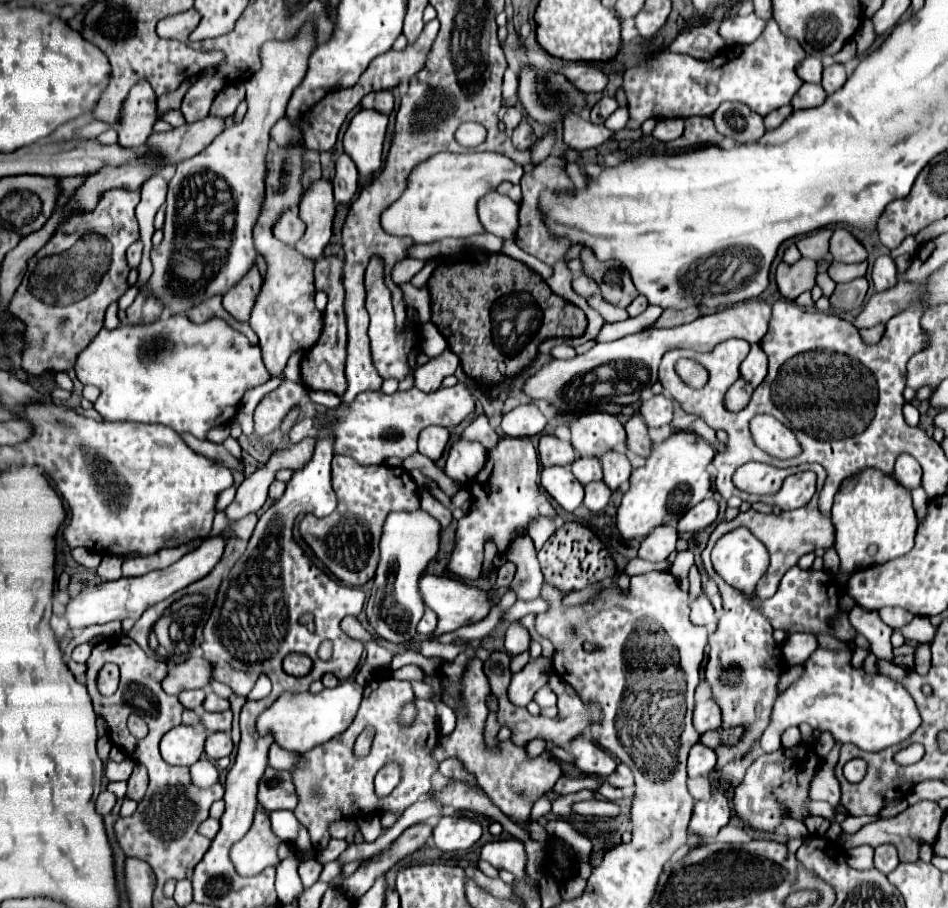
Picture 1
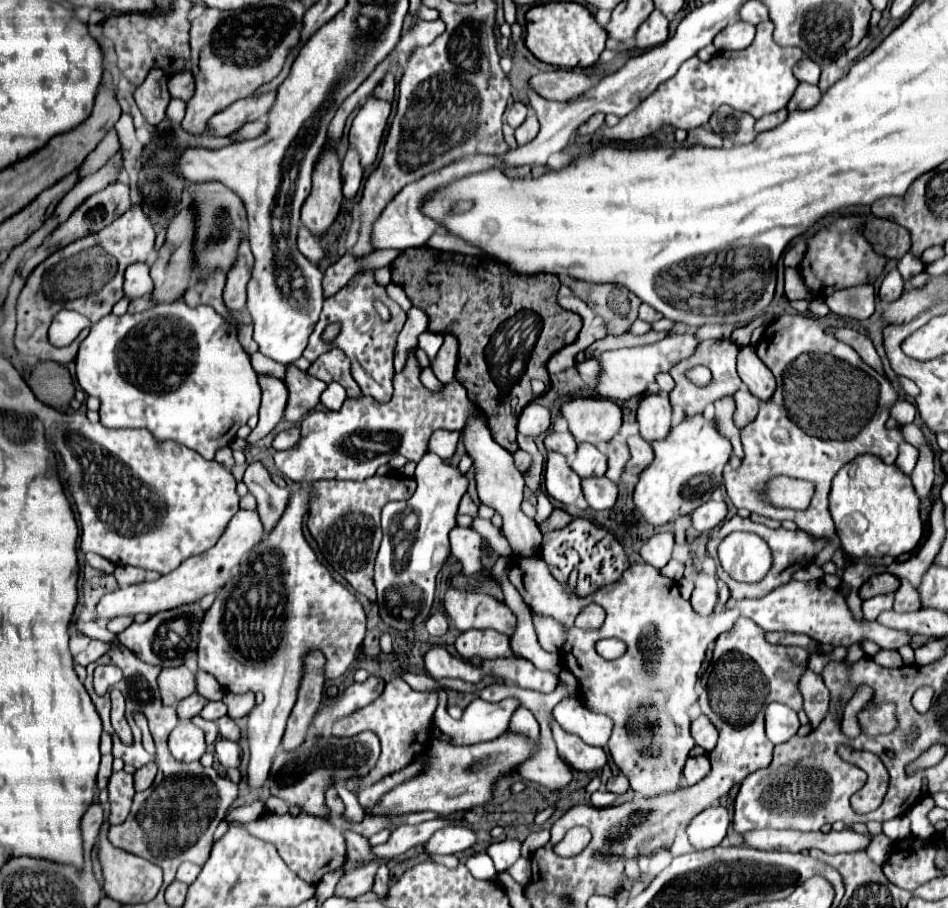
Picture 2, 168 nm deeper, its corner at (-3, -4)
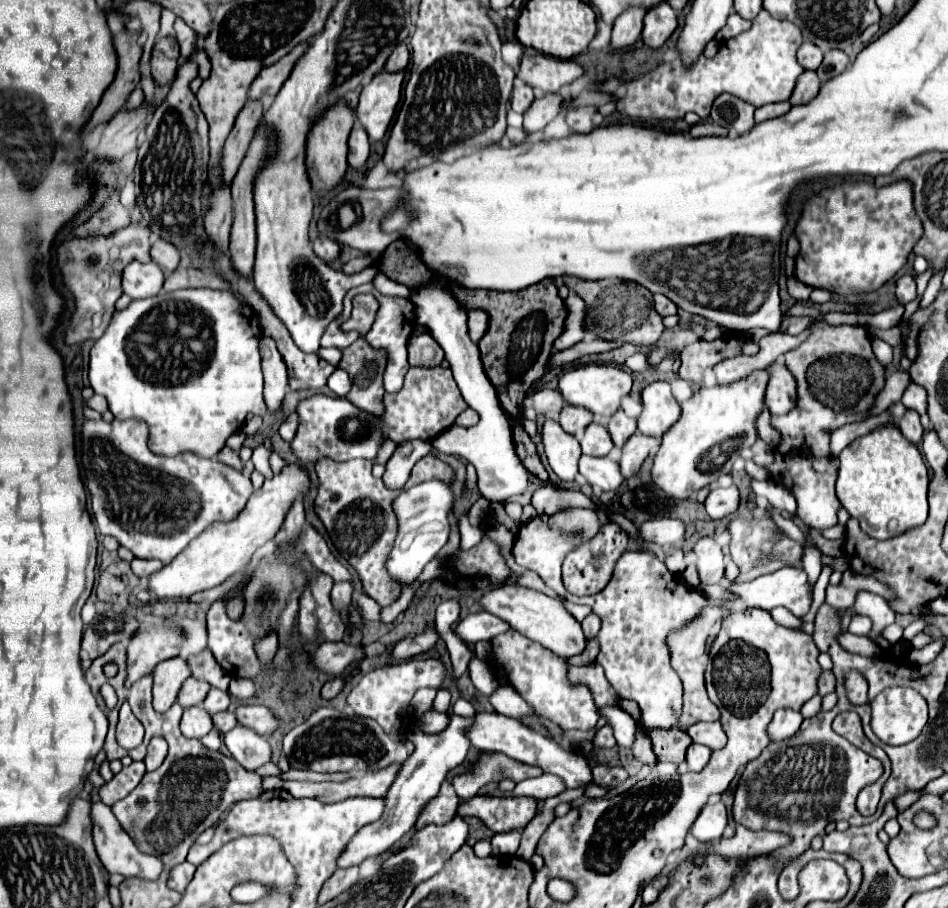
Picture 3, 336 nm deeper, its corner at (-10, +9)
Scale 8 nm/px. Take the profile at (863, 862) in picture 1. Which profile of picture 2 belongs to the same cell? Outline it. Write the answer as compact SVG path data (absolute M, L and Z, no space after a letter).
M881 833L879 837L875 837L873 843L867 847L869 859L871 859L873 863L877 863L877 865L883 865L883 863L887 861L889 851L891 851L891 841L889 841L883 833Z

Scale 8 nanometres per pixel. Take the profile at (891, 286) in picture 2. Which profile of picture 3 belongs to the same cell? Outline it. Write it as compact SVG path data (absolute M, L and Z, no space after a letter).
M902 276L896 284L896 298L900 304L908 304L912 300L916 300L916 282L912 276Z

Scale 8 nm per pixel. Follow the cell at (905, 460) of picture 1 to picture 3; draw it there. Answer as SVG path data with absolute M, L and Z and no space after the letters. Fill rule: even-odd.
M906 410L902 420L898 422L898 428L894 424L878 426L870 434L848 444L838 456L838 500L850 512L850 516L860 522L860 528L878 540L890 538L890 524L896 526L896 532L906 532L908 528L924 524L928 516L928 470L916 446L920 444L924 432L920 414L916 410ZM902 434L910 442L904 440Z

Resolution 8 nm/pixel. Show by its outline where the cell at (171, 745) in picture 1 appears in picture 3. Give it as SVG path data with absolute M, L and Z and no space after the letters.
M192 706L184 710L180 730L186 738L202 738L212 730L212 716L202 706Z

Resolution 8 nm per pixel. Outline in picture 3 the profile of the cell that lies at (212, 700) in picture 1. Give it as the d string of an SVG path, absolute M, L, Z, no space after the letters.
M210 688L206 700L202 702L202 706L210 712L210 714L216 714L216 712L224 712L230 704L230 696L228 692L222 692L218 688Z

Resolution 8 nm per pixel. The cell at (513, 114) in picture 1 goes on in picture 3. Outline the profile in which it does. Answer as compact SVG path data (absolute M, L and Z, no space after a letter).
M520 86L512 90L512 110L518 114L524 114L528 106L534 102L534 90L530 86Z

